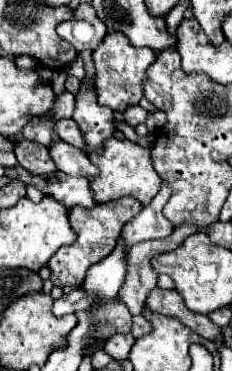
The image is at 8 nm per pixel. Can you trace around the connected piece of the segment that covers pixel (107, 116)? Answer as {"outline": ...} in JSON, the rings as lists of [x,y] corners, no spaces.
{"outline":[[[81,82],[79,92],[75,94],[75,114],[73,120],[79,124],[83,138],[87,142],[87,152],[101,150],[105,138],[115,134],[113,110],[101,108],[97,104],[97,90],[93,84]]]}

